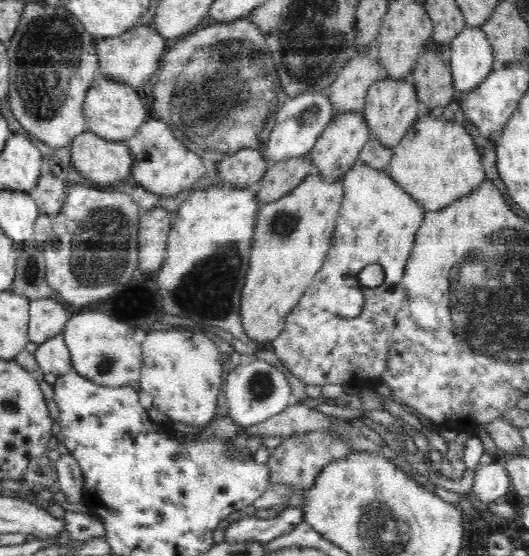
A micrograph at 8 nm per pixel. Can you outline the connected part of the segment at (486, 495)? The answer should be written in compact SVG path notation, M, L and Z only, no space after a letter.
M487 459L476 468L471 489L476 494L476 498L486 504L494 502L502 496L513 497L507 468L497 461Z

